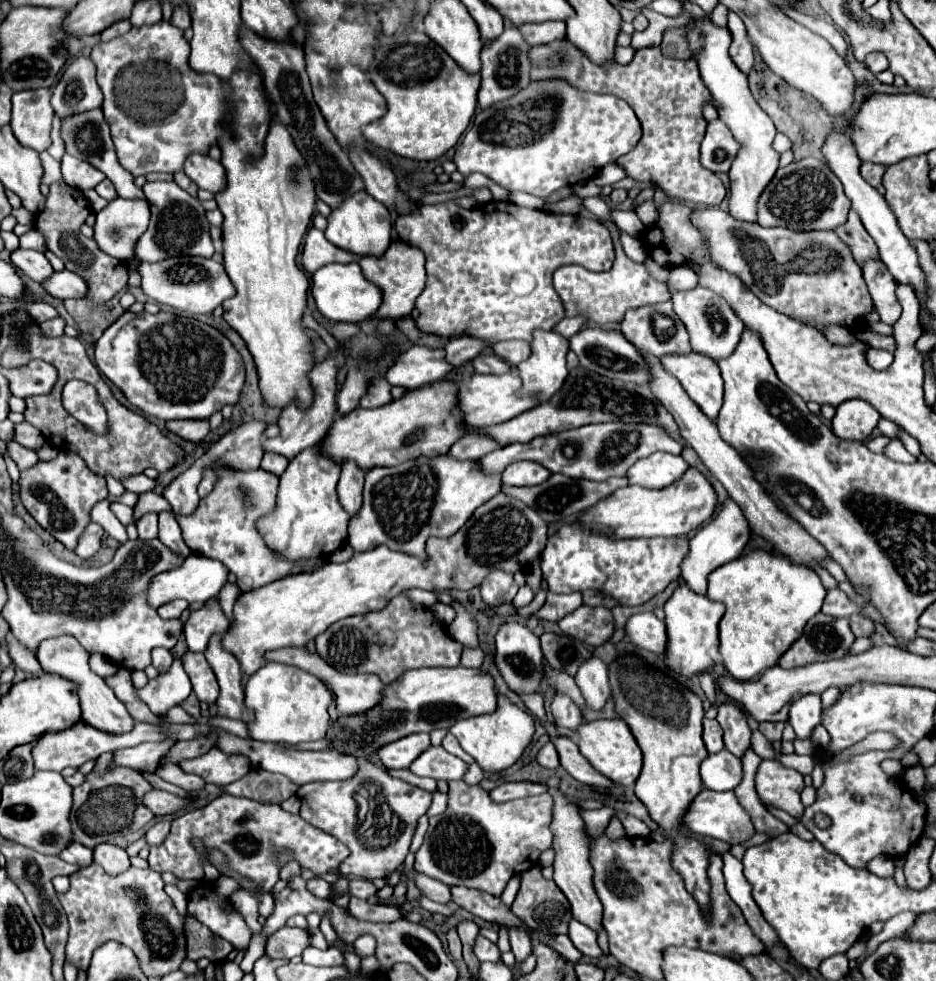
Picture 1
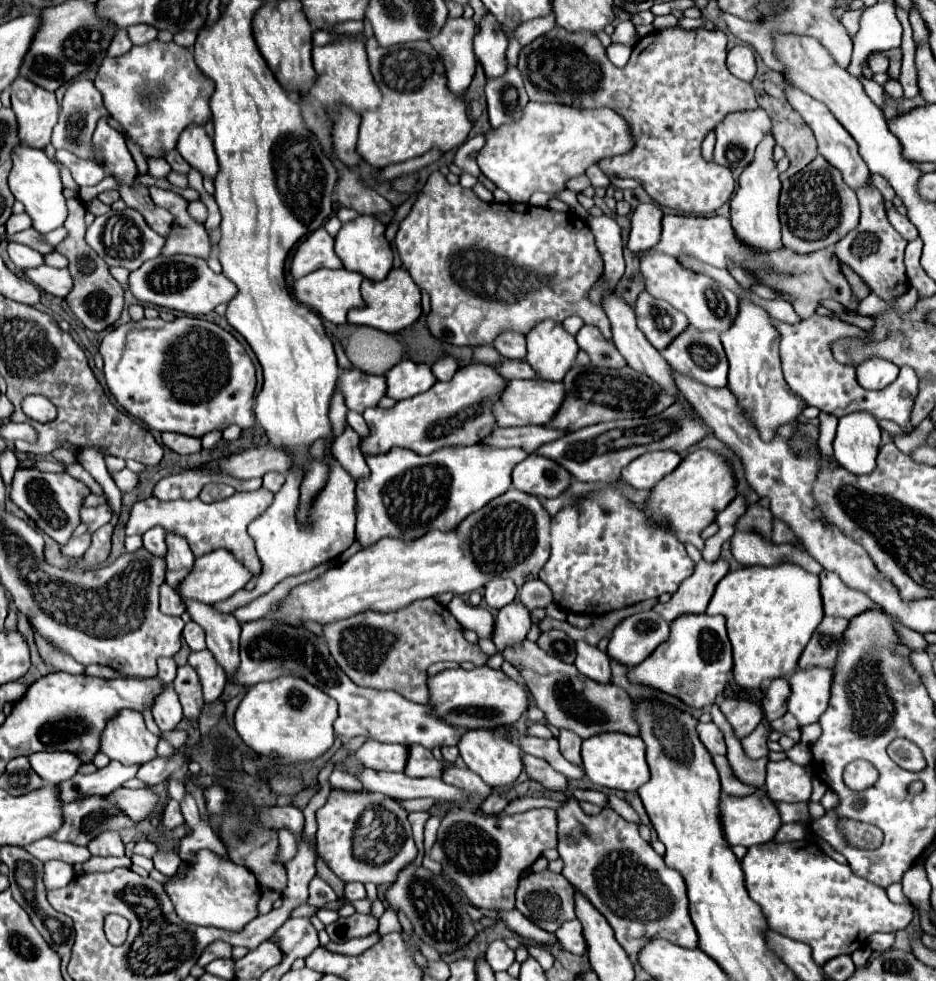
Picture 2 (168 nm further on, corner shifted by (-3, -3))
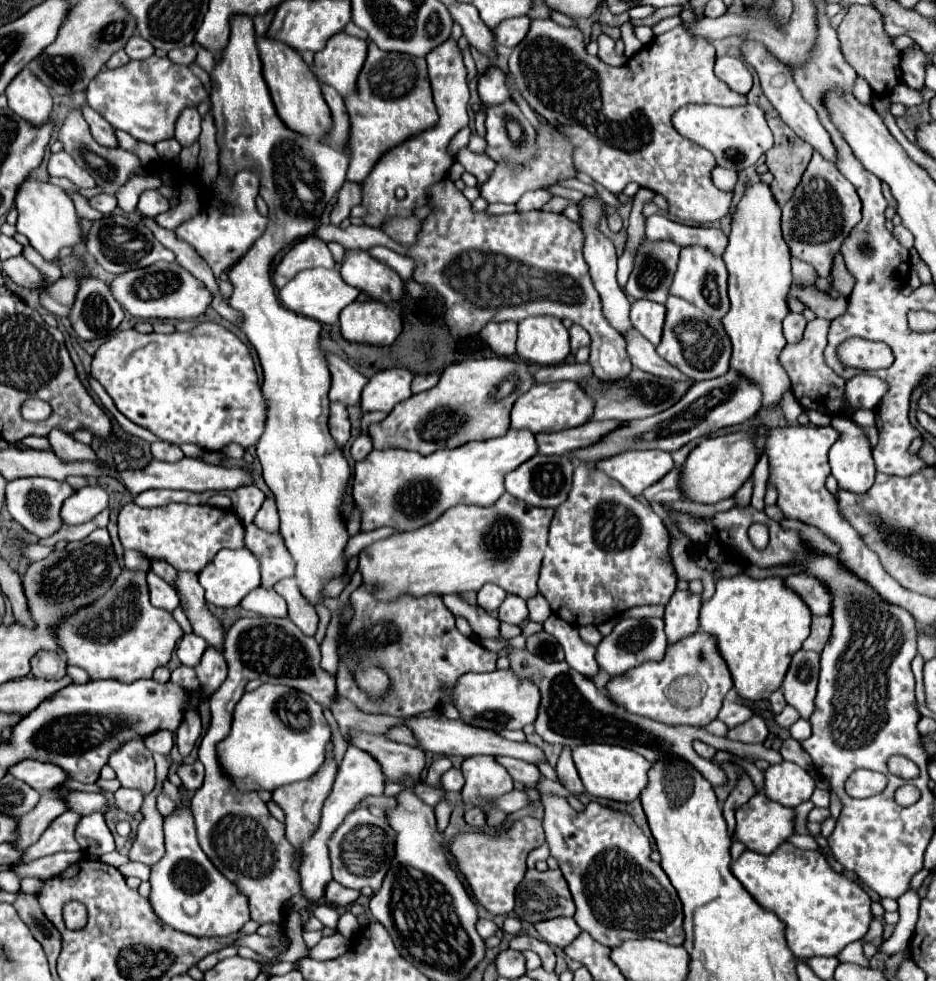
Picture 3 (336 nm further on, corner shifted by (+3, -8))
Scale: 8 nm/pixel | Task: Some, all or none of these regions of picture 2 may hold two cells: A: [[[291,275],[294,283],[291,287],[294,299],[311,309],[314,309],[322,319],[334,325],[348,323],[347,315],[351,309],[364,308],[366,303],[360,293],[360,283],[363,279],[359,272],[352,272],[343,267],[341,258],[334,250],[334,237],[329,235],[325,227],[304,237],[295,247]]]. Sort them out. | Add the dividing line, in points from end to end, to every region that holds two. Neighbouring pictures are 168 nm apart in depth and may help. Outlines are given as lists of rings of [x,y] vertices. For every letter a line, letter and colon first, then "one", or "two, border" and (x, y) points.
A: two, border (342, 267), (323, 267), (294, 279)

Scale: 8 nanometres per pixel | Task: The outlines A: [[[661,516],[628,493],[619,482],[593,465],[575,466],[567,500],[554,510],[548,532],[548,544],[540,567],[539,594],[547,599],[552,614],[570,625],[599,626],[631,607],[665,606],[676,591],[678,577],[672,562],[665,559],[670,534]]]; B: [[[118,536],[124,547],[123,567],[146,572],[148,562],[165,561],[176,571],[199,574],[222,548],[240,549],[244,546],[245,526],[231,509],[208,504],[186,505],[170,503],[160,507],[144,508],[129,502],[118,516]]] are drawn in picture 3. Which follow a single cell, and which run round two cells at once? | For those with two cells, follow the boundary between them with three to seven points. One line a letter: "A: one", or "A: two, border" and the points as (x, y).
A: one
B: two, border (124, 550), (138, 550), (146, 558), (147, 562)

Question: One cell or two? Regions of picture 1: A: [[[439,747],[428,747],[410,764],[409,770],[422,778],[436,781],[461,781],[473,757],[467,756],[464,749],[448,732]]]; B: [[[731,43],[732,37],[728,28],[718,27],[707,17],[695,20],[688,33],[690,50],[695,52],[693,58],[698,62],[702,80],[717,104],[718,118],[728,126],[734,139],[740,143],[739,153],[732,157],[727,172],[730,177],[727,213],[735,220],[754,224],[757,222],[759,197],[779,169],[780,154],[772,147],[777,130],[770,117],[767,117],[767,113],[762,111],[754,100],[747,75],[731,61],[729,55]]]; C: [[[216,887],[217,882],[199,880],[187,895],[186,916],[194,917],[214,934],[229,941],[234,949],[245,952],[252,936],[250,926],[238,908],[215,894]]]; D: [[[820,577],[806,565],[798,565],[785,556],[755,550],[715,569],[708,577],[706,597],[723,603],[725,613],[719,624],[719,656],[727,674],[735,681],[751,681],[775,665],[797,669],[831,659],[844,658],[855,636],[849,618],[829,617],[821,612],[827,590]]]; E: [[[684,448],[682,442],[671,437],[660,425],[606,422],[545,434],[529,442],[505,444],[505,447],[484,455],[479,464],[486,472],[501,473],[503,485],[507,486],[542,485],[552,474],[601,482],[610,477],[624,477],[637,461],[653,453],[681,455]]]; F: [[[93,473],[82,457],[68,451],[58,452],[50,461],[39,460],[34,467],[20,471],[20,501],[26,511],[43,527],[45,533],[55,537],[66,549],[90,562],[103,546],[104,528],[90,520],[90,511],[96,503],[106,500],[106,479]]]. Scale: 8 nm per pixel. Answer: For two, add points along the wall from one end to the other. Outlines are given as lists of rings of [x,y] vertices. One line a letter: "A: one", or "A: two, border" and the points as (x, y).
A: two, border (441, 745), (448, 752), (454, 754), (467, 764)
B: one
C: one
D: two, border (820, 612), (814, 614), (805, 623), (801, 635), (781, 655), (778, 660), (779, 664)
E: two, border (500, 472), (514, 461), (530, 460), (541, 464), (553, 473)
F: two, border (90, 521), (79, 534), (73, 551)

